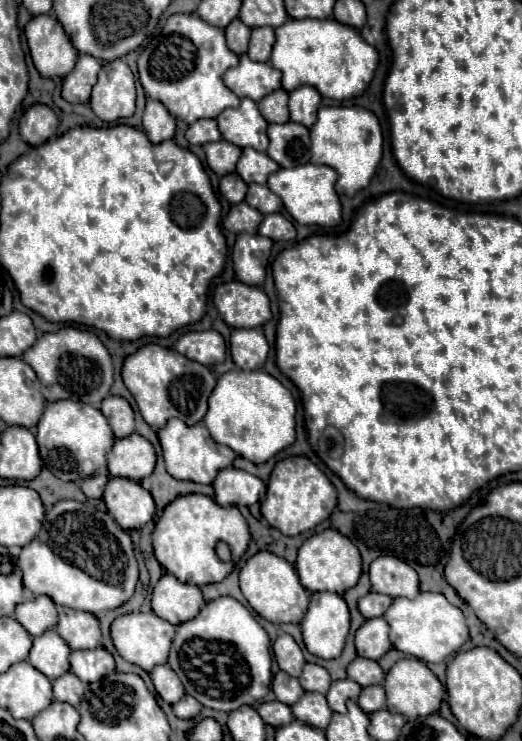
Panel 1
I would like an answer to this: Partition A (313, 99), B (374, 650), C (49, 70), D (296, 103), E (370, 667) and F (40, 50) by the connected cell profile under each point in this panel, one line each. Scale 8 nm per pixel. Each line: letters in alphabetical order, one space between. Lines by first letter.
A D
B
C F
E

